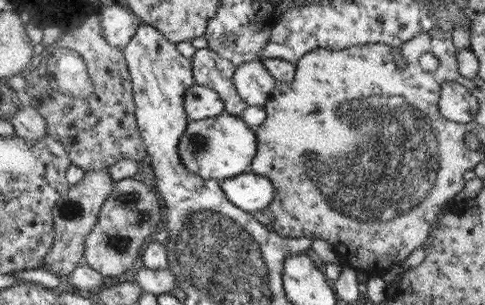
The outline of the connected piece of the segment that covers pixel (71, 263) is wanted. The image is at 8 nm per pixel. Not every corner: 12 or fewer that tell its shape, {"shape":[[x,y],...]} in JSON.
{"shape":[[86,171],[54,206],[45,270],[67,278],[114,183]]}

